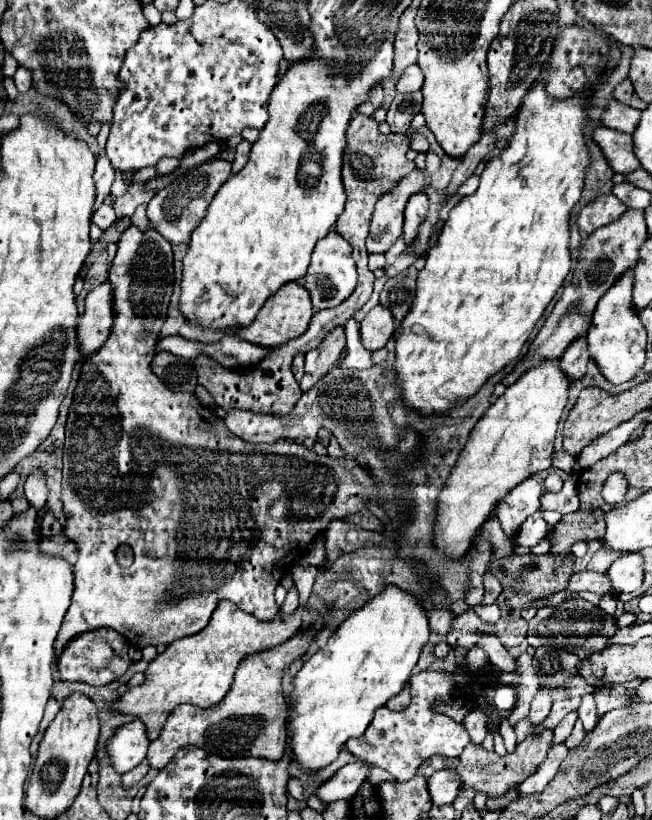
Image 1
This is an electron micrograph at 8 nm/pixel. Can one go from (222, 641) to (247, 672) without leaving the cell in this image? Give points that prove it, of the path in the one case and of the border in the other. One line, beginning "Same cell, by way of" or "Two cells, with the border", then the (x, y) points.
Two cells, with the border (175, 709), (179, 704), (184, 703), (200, 706), (201, 708), (216, 706), (231, 689), (237, 668), (247, 656), (286, 642), (305, 625)

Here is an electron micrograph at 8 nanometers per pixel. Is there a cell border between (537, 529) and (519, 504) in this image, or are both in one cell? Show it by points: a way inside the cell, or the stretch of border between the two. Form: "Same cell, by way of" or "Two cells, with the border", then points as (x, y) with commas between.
Two cells, with the border (511, 540), (516, 534), (516, 529), (519, 529), (520, 525), (531, 514), (540, 511)

